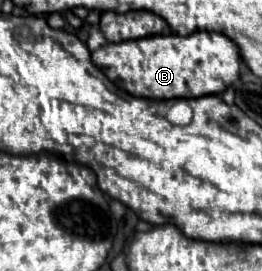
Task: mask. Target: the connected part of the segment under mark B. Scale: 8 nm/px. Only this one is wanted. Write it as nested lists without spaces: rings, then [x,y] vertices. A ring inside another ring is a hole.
[[[194,32],[188,36],[148,36],[140,40],[126,40],[106,44],[92,52],[92,62],[132,96],[152,100],[172,98],[200,98],[204,94],[222,94],[240,78],[240,52],[238,46],[224,34]]]

